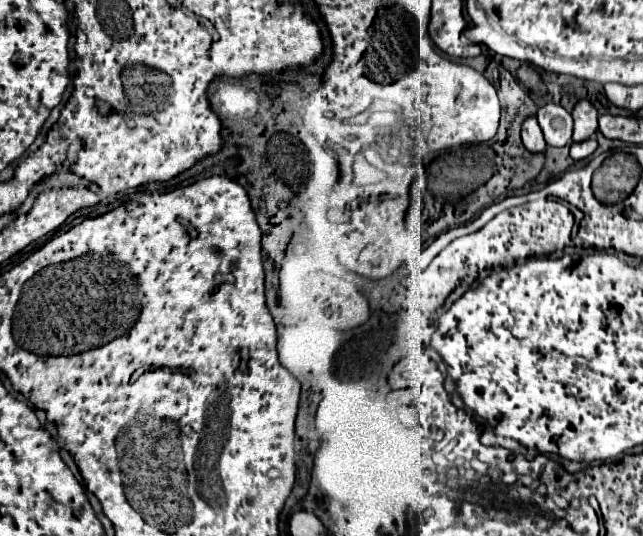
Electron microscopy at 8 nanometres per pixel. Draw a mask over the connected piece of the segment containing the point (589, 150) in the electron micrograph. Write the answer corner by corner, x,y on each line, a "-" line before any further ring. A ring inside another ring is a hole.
590,137
586,141
580,141
580,143
572,143
570,145
570,157
574,161
580,161
580,159
586,159
588,155
592,155
596,151
596,139

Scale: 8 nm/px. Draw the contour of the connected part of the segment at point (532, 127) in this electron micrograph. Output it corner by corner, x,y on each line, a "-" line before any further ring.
534,115
526,117
524,123
522,123
522,143
532,153
540,153
540,151
546,149
546,141
542,137
542,131
540,131
538,121
536,121

